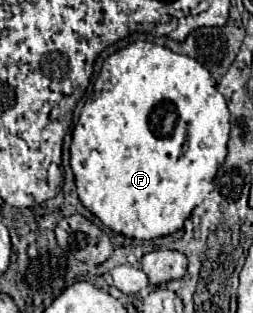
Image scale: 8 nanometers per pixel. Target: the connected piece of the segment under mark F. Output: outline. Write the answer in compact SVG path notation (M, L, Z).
M134 41L130 45L126 45L124 49L112 53L96 81L94 81L94 97L90 101L86 101L82 113L80 113L80 121L72 130L72 143L70 145L70 165L76 177L76 187L78 187L78 197L82 201L84 207L88 207L104 225L112 227L114 231L126 235L126 237L134 237L134 239L156 239L156 237L164 237L170 235L178 229L182 229L184 219L192 213L192 209L196 205L200 205L206 195L212 191L212 181L214 175L218 171L218 167L224 163L226 157L226 143L230 137L230 111L226 105L226 99L222 97L222 93L216 89L216 83L210 77L210 71L206 71L206 67L202 67L196 59L190 59L188 55L180 55L174 53L168 47L156 45L156 43L148 43L148 41Z

